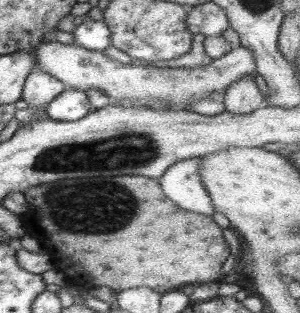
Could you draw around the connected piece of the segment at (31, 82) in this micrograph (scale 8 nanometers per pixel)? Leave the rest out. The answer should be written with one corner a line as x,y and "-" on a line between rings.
34,68
28,72
23,82
21,99
26,102
28,107
39,109
39,106
48,104
64,89
65,86
59,80

